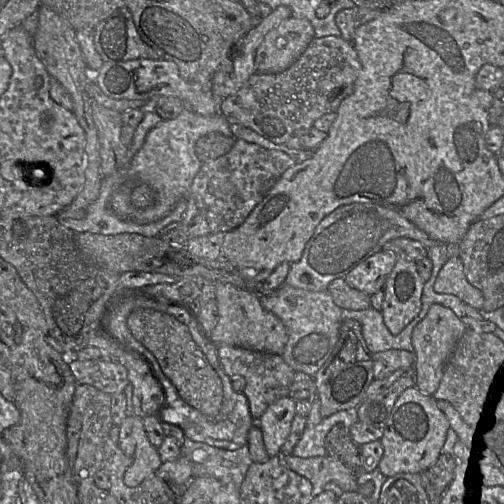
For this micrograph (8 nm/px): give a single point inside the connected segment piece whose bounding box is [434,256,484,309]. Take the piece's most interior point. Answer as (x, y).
(451, 279)

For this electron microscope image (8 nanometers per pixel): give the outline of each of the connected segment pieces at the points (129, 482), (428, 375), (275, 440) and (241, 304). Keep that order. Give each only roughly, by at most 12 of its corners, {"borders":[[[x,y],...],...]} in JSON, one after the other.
{"borders":[[[133,416],[133,462],[124,473],[128,487],[139,485],[162,464],[143,420]],[[431,305],[413,329],[415,386],[433,396],[466,325]],[[287,396],[258,420],[270,457],[280,455],[290,434],[295,402]],[[215,282],[214,342],[282,355],[287,330],[258,297]]]}

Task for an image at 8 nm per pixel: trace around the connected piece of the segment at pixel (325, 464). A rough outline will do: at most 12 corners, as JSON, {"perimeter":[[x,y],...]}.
{"perimeter":[[281,457],[311,482],[314,497],[329,482],[358,491],[357,474],[337,458]]}

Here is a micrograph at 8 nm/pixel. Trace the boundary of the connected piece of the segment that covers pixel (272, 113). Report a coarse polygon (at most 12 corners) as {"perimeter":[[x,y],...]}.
{"perimeter":[[315,37],[289,68],[219,101],[230,125],[303,148],[354,90],[360,61]]}

